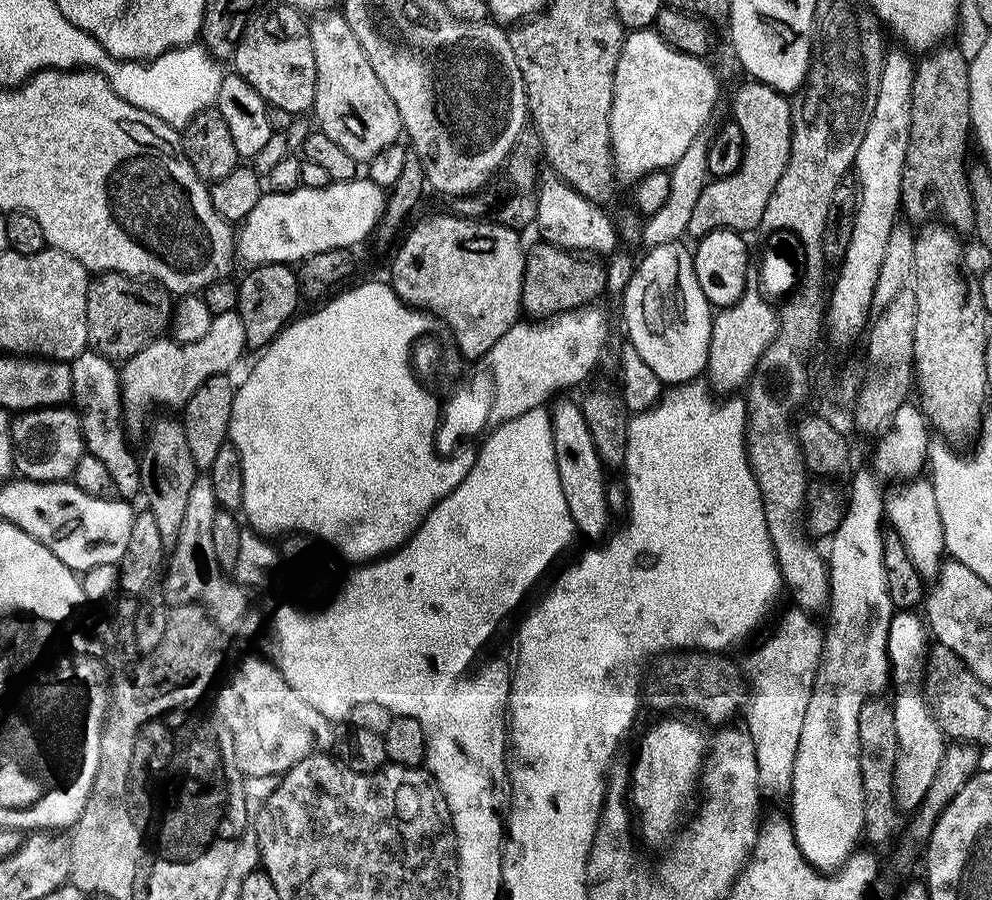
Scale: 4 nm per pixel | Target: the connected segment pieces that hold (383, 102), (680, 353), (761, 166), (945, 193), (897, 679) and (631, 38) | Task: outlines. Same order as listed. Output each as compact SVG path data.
M343 11L322 12L311 17L308 24L308 41L312 47L316 71L314 117L319 131L326 134L350 154L357 162L367 162L374 154L382 154L402 136L400 115L374 68L366 58L358 38L350 30Z
M677 242L674 244L663 244L657 248L648 248L645 251L645 256L639 258L638 263L633 270L633 276L630 278L629 284L626 286L624 299L622 303L622 310L624 310L624 328L628 331L626 336L627 343L632 344L634 350L641 355L641 358L646 362L647 366L650 366L650 370L657 378L660 379L665 385L675 386L677 384L686 384L697 379L696 376L705 371L708 366L708 347L710 346L710 334L712 333L712 317L714 315L713 309L710 307L707 298L702 294L702 290L698 286L698 280L692 269L693 253L688 252L683 248L683 243Z
M747 82L732 96L731 119L742 130L742 142L744 143L744 157L734 170L726 178L717 180L709 179L704 185L702 194L698 194L698 202L690 213L690 226L687 235L699 238L710 234L719 228L728 228L731 232L748 234L751 228L760 228L762 214L766 214L766 202L770 202L770 194L774 194L774 186L778 186L778 178L786 170L786 162L790 158L790 138L792 137L792 107L787 95L783 92L776 92L770 86L759 82Z
M937 46L923 57L924 61L916 64L916 77L912 87L912 113L908 127L908 149L904 159L902 174L902 190L900 203L903 215L909 221L924 220L932 216L940 208L939 219L945 225L951 226L957 233L971 233L974 229L974 204L970 198L968 185L968 140L970 144L970 129L972 115L970 114L970 82L968 81L969 61L956 48Z
M897 611L890 622L888 635L888 663L890 680L896 684L896 700L891 701L894 710L894 726L898 729L898 762L896 763L896 801L905 813L912 814L926 798L926 792L934 782L946 747L946 737L939 721L922 691L926 671L930 633L925 621L915 611Z
M654 30L629 31L624 37L614 70L612 105L608 125L612 143L614 172L629 182L641 180L651 172L670 170L686 154L686 146L701 135L704 123L716 104L716 76L707 59L674 50Z

